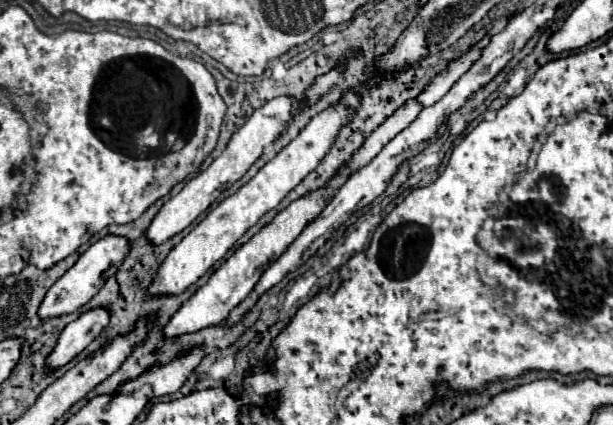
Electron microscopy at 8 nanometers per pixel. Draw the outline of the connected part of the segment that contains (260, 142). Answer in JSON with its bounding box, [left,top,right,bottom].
[146,97,292,245]

